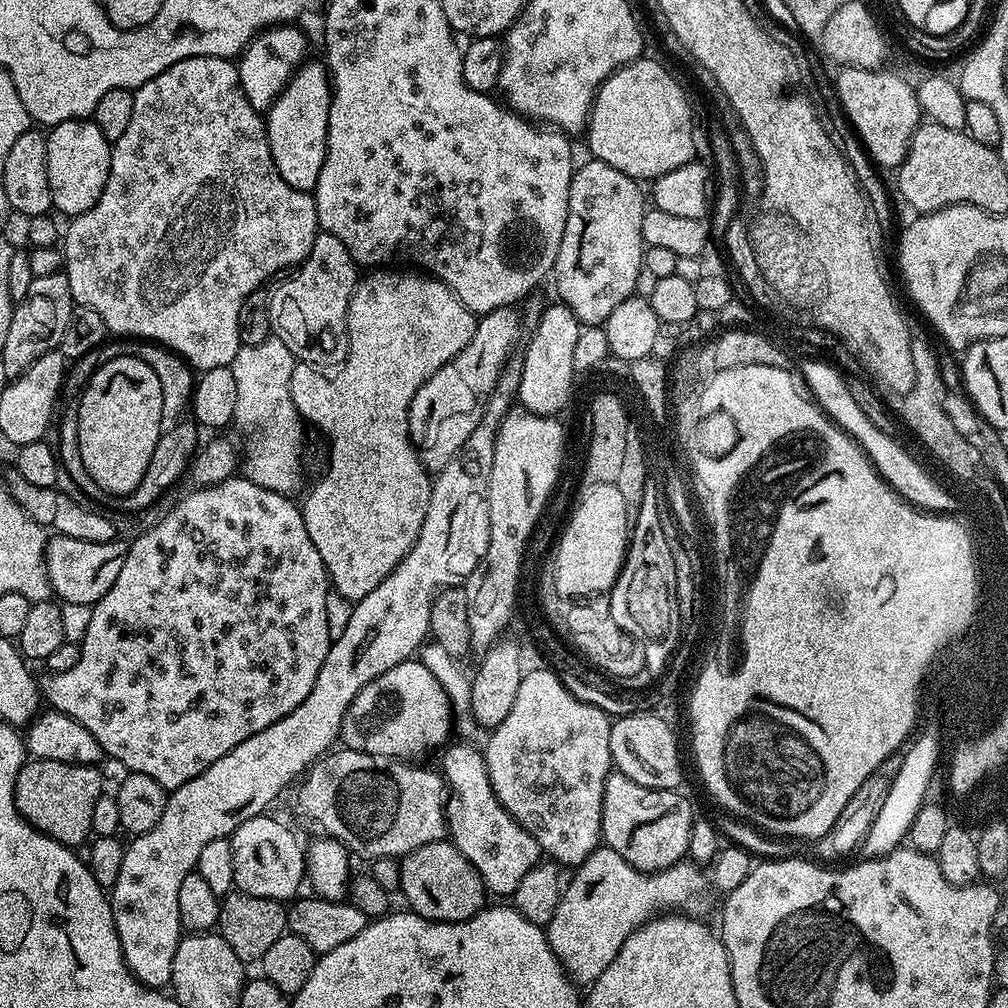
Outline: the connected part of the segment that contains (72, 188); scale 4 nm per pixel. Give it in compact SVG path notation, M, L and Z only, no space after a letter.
M91 118L53 124L46 139L46 174L50 178L53 209L64 218L80 216L95 206L106 186L112 161L112 144Z

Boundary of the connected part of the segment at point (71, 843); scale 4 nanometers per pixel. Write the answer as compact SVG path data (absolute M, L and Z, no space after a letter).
M29 759L22 770L18 770L18 778L14 782L14 798L20 816L40 832L68 847L78 848L81 843L82 846L92 832L90 819L94 814L94 802L98 802L105 791L100 770L91 764Z

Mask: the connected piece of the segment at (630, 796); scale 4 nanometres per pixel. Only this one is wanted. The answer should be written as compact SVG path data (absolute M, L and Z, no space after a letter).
M613 771L604 784L602 798L603 843L612 848L637 872L661 872L688 856L694 813L683 791L647 788Z

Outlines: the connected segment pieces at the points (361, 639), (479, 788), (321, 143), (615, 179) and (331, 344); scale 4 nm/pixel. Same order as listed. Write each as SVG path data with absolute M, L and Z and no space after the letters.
M519 371L501 372L500 380L488 398L484 416L474 434L466 438L454 459L440 472L435 473L430 506L426 506L426 518L422 522L422 530L414 546L388 577L378 586L374 586L370 594L366 594L366 598L353 603L350 622L346 622L346 630L342 630L342 634L335 637L328 648L326 662L322 662L322 670L318 670L318 678L314 678L314 690L310 690L310 694L306 694L303 702L290 714L286 714L286 718L274 722L274 726L266 726L266 730L234 746L230 754L218 758L218 762L202 770L198 778L190 778L190 782L171 789L166 810L162 810L162 818L158 818L158 826L154 826L154 830L146 830L141 836L132 836L127 841L122 858L122 871L118 874L118 882L114 882L110 890L110 899L114 926L118 930L118 942L122 946L124 961L139 984L157 990L171 985L174 950L178 950L178 942L182 935L178 914L178 889L182 886L182 878L196 870L202 846L206 846L206 842L231 837L232 832L238 830L238 826L242 826L242 822L267 813L271 809L268 807L275 802L276 795L288 783L291 785L301 773L311 768L335 745L332 743L340 740L340 727L350 702L354 702L358 692L368 682L374 682L378 674L386 674L386 670L398 666L404 660L413 659L419 653L416 651L419 650L420 643L424 639L427 641L430 636L428 627L434 598L443 588L463 585L468 575L480 564L490 542L488 487L490 470L494 470L496 429L503 422L504 415L513 407L514 397L519 390Z
M449 743L443 749L444 757L438 765L445 784L450 789L448 798L447 835L456 849L478 870L485 889L496 898L511 897L512 891L530 874L535 864L541 863L542 853L538 842L498 802L490 782L483 751L468 744Z
M309 59L297 68L288 84L276 95L276 101L266 110L268 145L282 182L294 186L294 190L312 192L322 170L324 155L328 153L328 123L332 82L323 63Z
M588 158L572 173L566 230L562 246L558 246L554 277L559 303L565 304L581 325L603 325L614 309L637 291L646 247L642 238L646 192L640 188L637 180L595 158Z
M321 231L317 235L310 254L291 273L289 280L284 280L277 286L276 292L271 293L268 305L270 306L270 322L272 323L272 336L281 340L291 350L297 361L313 366L324 364L339 365L348 355L348 307L352 290L356 287L358 279L358 265L351 254L334 238L334 234Z

